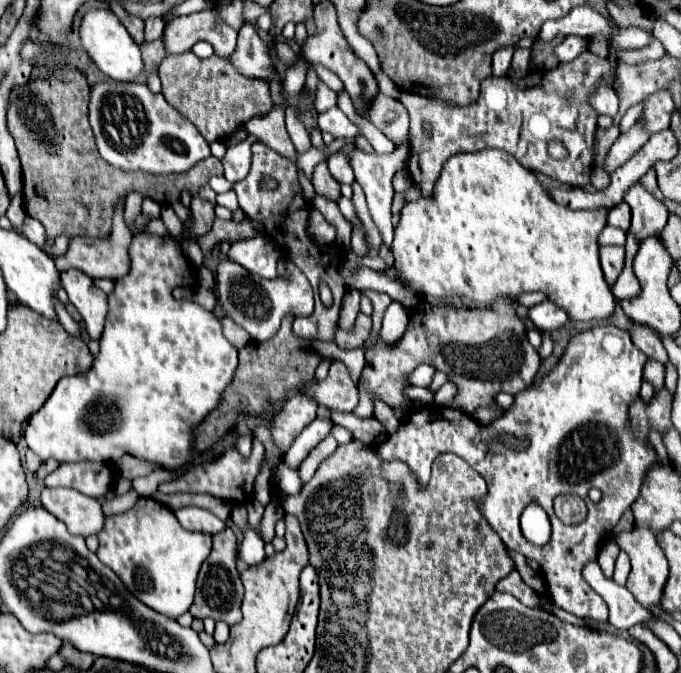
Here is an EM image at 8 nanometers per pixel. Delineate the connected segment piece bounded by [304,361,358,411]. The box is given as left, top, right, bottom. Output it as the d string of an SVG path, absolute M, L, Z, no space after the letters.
M332 361L328 377L318 383L310 383L304 389L306 395L314 397L318 403L326 405L328 409L340 409L340 411L354 411L358 405L358 389L352 383L348 369L342 361Z

